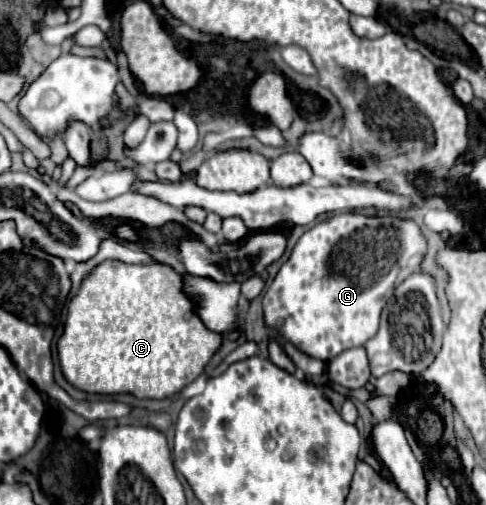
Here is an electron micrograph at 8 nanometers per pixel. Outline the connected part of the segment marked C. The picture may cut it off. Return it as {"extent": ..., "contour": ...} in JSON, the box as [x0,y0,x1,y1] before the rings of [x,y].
{"extent":[57,261,223,399],"contour":[[[103,261],[101,265],[97,265],[91,273],[87,273],[83,277],[83,283],[81,283],[79,291],[69,301],[65,329],[63,329],[63,335],[57,341],[57,357],[59,357],[59,365],[61,365],[61,371],[63,371],[65,379],[73,387],[77,387],[81,391],[87,391],[87,393],[103,393],[103,395],[131,393],[131,395],[135,395],[139,399],[163,399],[163,397],[173,397],[175,393],[179,393],[181,389],[185,389],[189,383],[193,383],[203,373],[203,369],[209,363],[211,355],[221,347],[221,341],[223,341],[223,337],[203,325],[203,321],[199,319],[199,315],[195,313],[195,305],[191,303],[191,299],[183,295],[183,291],[181,291],[181,275],[173,267],[161,265],[161,263],[127,265],[127,263],[121,263],[121,261]]]}

